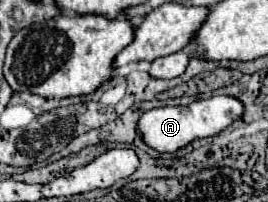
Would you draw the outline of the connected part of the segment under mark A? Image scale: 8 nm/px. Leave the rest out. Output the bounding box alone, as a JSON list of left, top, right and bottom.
[140,95,244,153]

